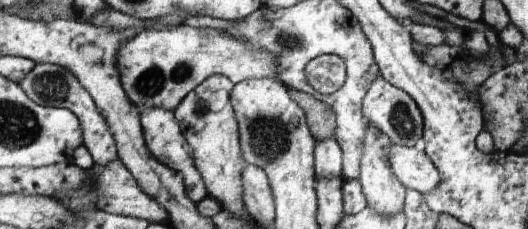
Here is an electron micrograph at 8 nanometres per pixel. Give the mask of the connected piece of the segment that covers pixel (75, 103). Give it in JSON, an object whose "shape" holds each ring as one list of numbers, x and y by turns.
{"shape":[[37,64,34,69,17,82,25,90,32,101,43,106,58,108,68,108,73,110,81,118,81,126,84,130,84,144,92,154,95,164,110,164,120,159,117,150,117,142,109,129,107,121,98,109,98,105,93,100,89,90,79,81,78,77,69,69,52,64]]}

